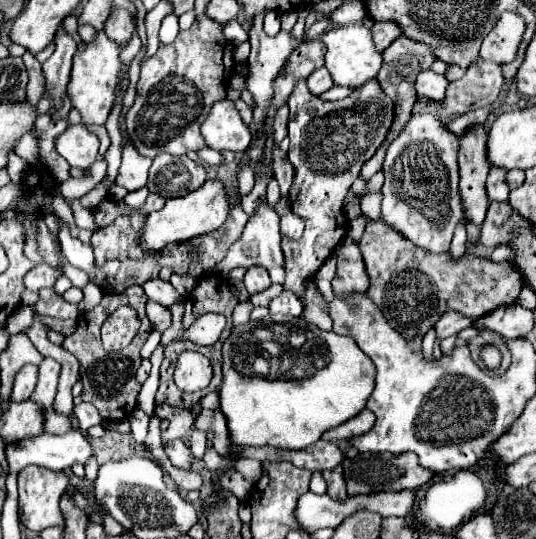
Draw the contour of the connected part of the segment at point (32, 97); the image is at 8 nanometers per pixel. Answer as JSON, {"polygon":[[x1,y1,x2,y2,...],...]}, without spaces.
{"polygon":[[31,52,23,54,23,62,25,62,27,74,29,74,26,98,31,102,32,106,36,106,45,93,45,88,43,88,43,70,41,70,41,64,35,62,35,58,31,58]]}

